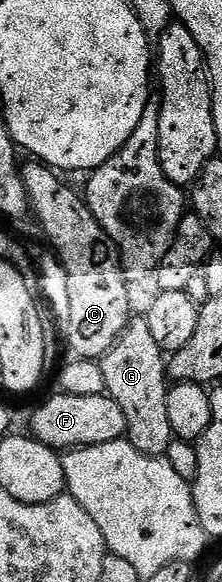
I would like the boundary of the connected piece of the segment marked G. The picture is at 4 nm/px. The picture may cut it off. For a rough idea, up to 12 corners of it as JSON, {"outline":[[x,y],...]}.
{"outline":[[134,315],[99,363],[129,443],[164,457],[167,353]]}

